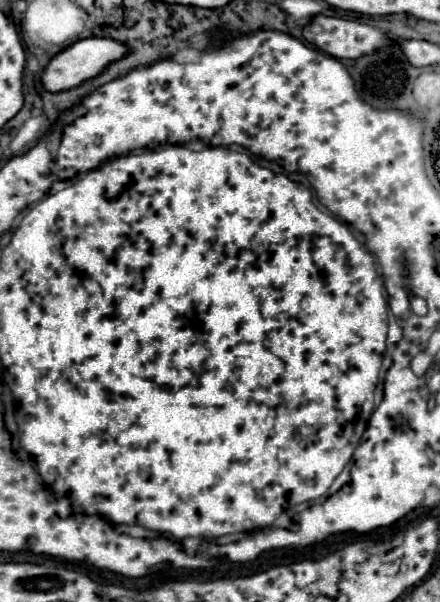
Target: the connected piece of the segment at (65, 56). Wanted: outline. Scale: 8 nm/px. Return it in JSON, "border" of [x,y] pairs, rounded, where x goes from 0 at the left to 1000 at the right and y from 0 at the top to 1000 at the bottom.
{"border":[[[195,63],[195,66],[177,66],[173,73],[155,76],[150,83],[141,83],[132,93],[123,93],[109,103],[109,110],[105,110],[100,123],[95,123],[95,140],[114,153],[141,153],[141,150],[177,146],[195,133],[209,133],[227,120],[236,120],[255,103],[277,100],[286,90],[291,90],[291,76],[282,70],[273,70],[273,66],[259,66],[259,63]]]}

